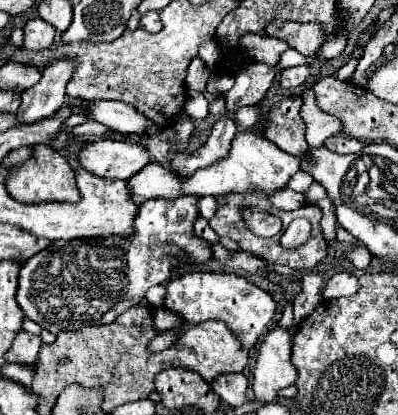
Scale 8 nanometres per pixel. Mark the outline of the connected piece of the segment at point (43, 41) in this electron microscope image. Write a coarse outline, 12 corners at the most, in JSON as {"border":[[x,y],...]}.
{"border":[[42,19],[24,25],[24,47],[46,49],[54,27]]}

